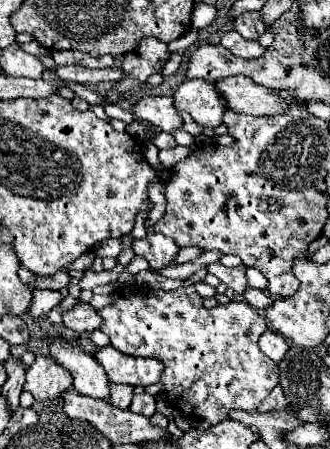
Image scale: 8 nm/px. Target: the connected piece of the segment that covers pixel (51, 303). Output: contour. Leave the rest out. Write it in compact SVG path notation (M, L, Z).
M34 290L34 298L32 304L28 308L30 316L46 316L54 306L58 306L62 302L60 292L54 290Z

